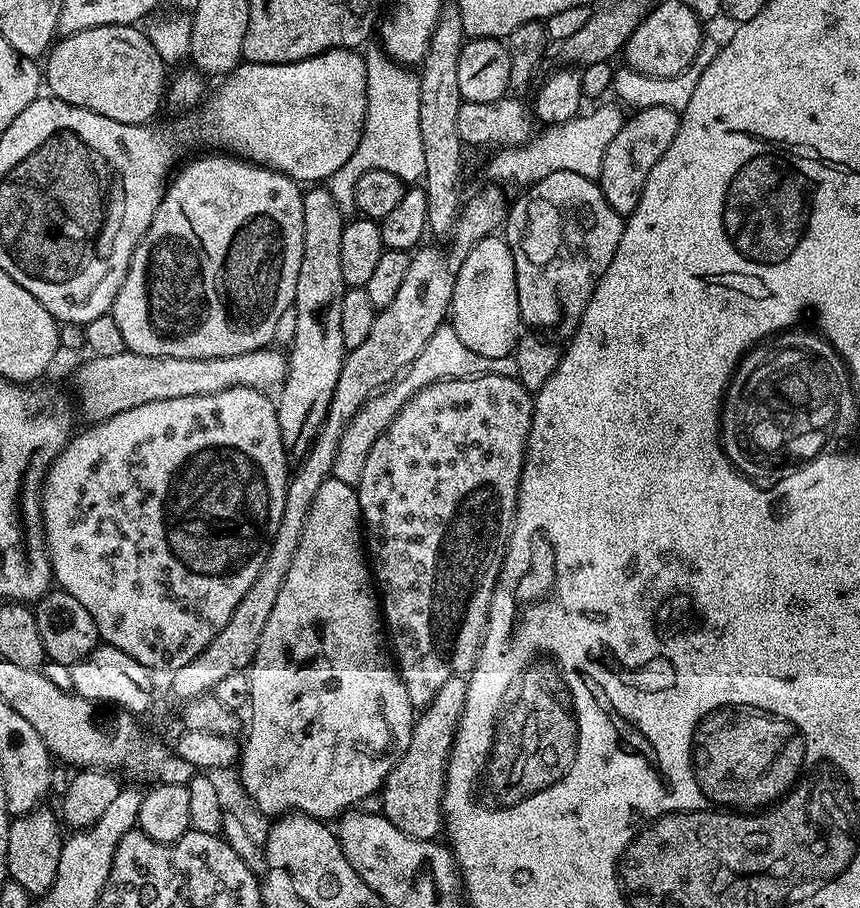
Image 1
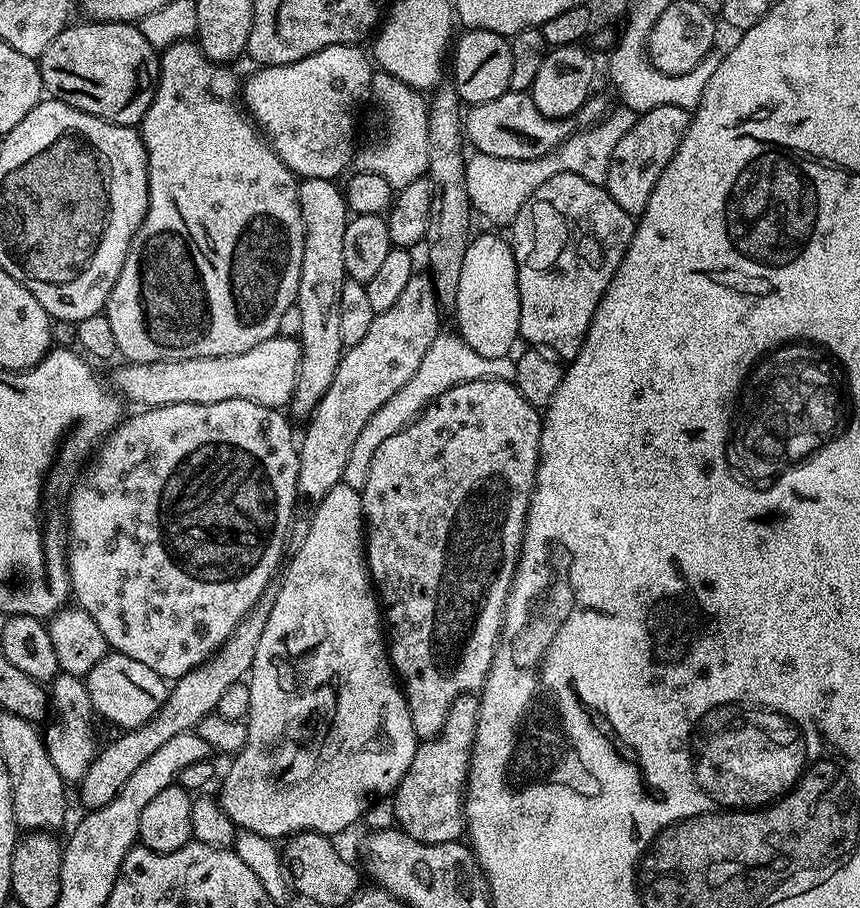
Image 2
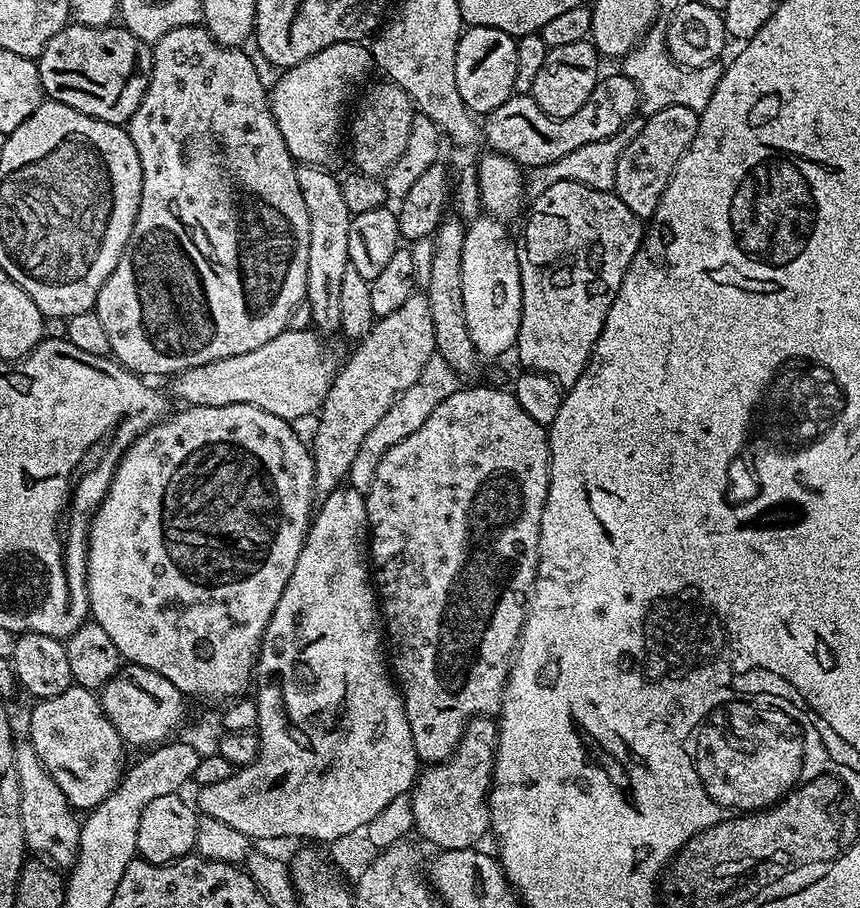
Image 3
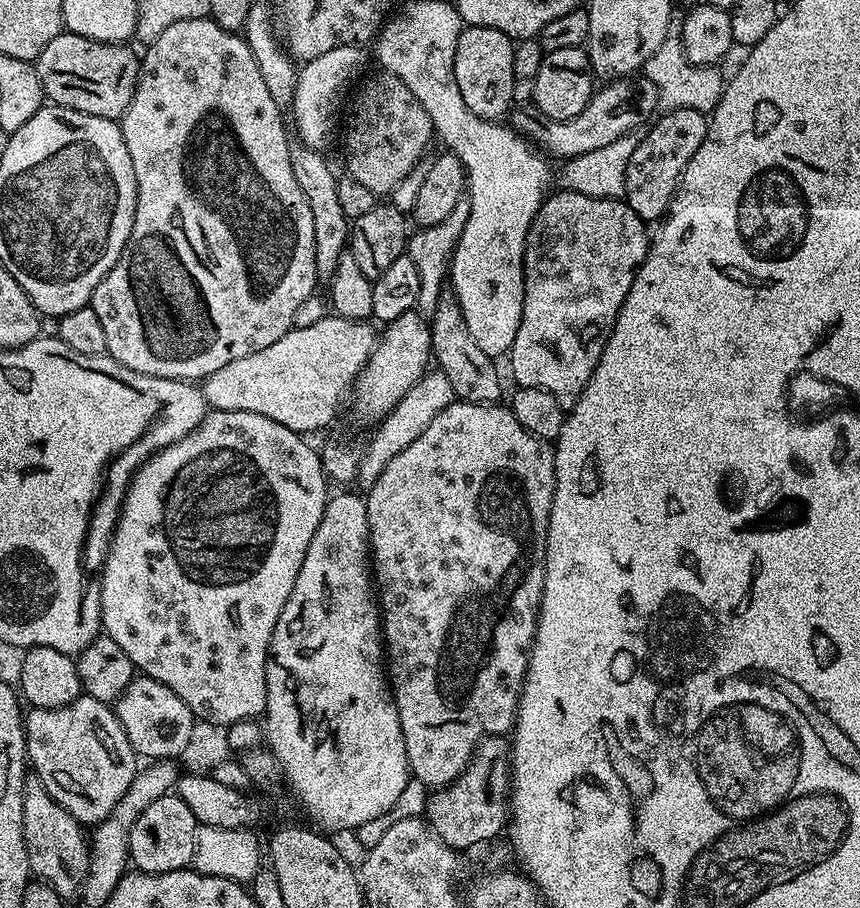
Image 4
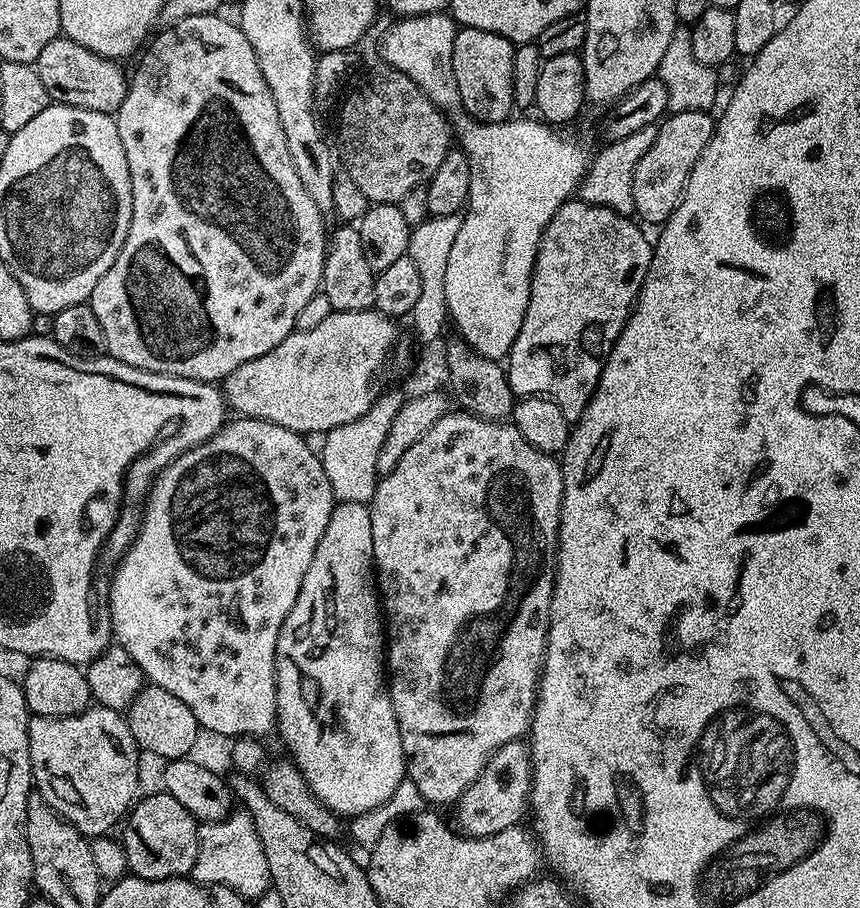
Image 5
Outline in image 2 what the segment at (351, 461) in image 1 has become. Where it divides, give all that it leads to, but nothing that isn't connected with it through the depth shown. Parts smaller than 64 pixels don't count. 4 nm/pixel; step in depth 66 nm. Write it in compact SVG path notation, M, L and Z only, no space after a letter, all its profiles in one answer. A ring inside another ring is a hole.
M448 330L441 331L440 335L430 342L430 350L426 350L426 355L422 358L422 363L418 365L418 370L398 394L390 397L390 402L374 410L370 417L370 422L362 426L362 434L354 441L354 446L350 449L350 458L346 461L343 484L350 486L354 490L363 492L366 486L366 474L370 474L370 461L374 459L374 453L378 451L378 446L386 442L386 438L391 438L393 434L398 434L410 422L414 422L421 410L428 405L431 400L436 400L446 390L450 390L459 384L474 382L475 380L510 380L516 378L516 361L511 355L502 358L482 358L458 334L452 336Z

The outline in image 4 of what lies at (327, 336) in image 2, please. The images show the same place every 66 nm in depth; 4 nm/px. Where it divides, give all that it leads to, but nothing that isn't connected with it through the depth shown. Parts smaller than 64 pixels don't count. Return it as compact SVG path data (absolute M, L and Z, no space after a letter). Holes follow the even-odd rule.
M299 142L289 143L290 162L294 166L294 178L298 178L298 186L302 186L302 194L306 194L306 202L310 205L310 214L314 214L314 254L316 255L316 275L321 281L331 280L334 270L338 270L338 258L350 244L350 221L342 214L342 205L338 203L337 173L332 173L325 153L318 148L311 148Z

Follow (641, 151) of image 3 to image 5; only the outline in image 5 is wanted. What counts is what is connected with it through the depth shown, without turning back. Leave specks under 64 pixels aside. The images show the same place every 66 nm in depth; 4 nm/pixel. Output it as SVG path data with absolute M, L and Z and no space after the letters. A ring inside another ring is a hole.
M707 111L671 113L659 125L658 138L654 138L650 150L634 166L634 213L645 225L662 226L680 204L694 162L698 162L706 142L716 133L716 120L710 116Z

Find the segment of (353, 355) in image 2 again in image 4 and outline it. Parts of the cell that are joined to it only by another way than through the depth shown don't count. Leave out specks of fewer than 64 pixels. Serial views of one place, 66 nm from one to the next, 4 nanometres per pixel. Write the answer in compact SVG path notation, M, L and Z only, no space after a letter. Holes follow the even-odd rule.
M413 310L394 318L383 325L379 333L376 348L365 362L364 369L356 376L352 408L364 424L375 425L384 419L394 406L429 371L432 360L430 342L430 324L419 311ZM424 319L424 320L423 320ZM384 328L384 332L383 332ZM356 396L356 397L355 397Z

